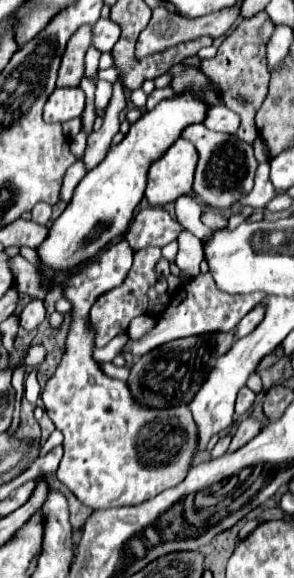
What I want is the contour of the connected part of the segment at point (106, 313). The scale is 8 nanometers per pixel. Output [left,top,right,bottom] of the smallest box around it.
[89,247,161,347]

